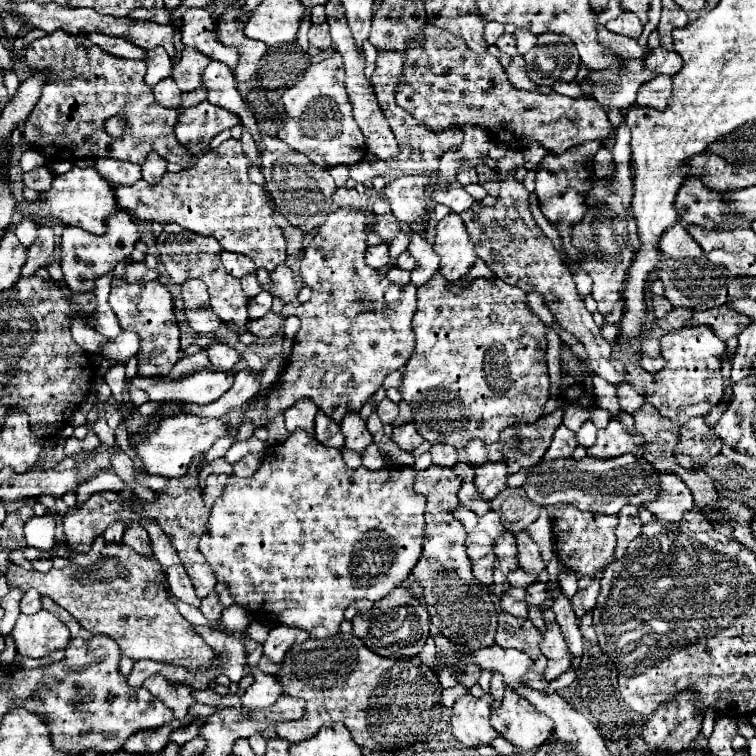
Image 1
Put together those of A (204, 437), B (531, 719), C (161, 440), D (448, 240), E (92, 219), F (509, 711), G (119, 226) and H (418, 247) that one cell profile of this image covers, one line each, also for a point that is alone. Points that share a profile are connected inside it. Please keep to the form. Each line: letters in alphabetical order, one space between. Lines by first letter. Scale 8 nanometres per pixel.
A C
B F
D
E
G
H

